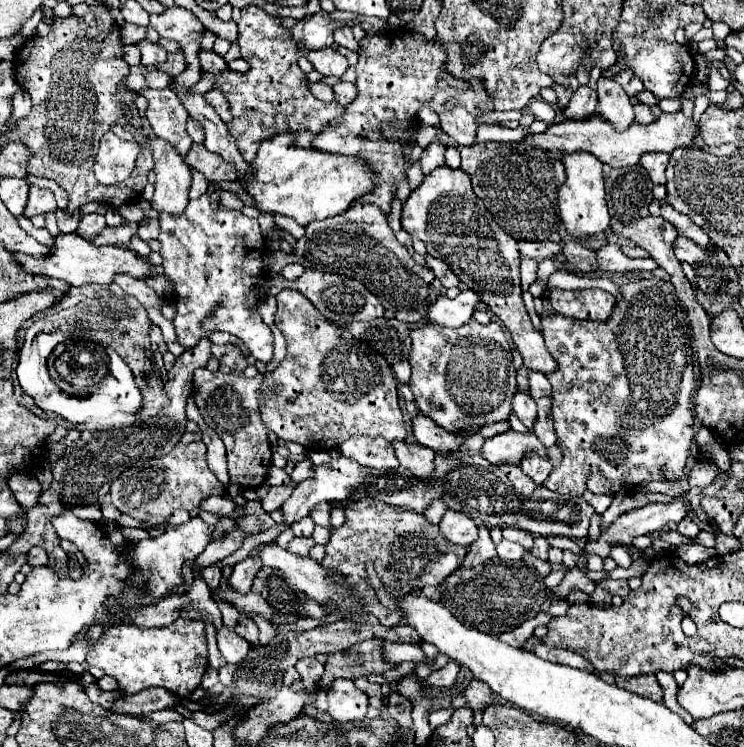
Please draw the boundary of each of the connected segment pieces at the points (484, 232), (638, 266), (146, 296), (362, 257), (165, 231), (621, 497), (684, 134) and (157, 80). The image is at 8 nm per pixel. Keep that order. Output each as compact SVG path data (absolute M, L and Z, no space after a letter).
M439 166L435 168L431 174L423 176L423 182L411 192L411 196L403 202L403 212L401 212L401 226L403 230L407 230L411 236L419 238L425 242L427 252L433 258L443 260L459 278L461 282L465 282L469 288L473 288L479 298L501 318L501 322L505 324L505 328L509 330L513 344L517 346L517 350L523 356L523 362L527 368L549 374L551 370L555 370L557 362L555 358L551 358L541 332L535 330L529 312L523 304L521 298L521 288L519 288L519 248L517 248L517 240L511 238L511 234L507 234L493 218L491 212L487 212L487 208L483 206L483 202L479 202L479 198L475 196L469 176L467 172L463 172L461 168L453 170L449 166Z
M605 244L601 250L597 250L597 262L599 268L605 272L625 272L629 268L633 270L652 271L658 267L652 258L627 258L619 250L617 244Z
M117 274L115 284L119 284L127 294L135 296L143 306L161 306L163 304L163 300L145 284L143 278L131 278L125 274Z
M355 202L339 216L311 222L305 228L305 236L297 240L293 256L307 270L343 274L363 282L385 310L417 310L425 314L443 288L431 270L415 264L407 248L397 242L383 210L375 204Z
M203 194L197 200L189 200L183 214L159 214L161 234L159 254L163 256L163 268L167 280L173 284L175 290L175 306L177 314L173 318L177 342L189 350L199 344L201 338L209 336L211 332L229 332L237 336L245 350L259 362L269 364L273 360L273 332L263 322L257 306L249 308L245 302L247 298L263 284L267 278L265 270L265 238L261 226L255 218L247 218L241 210L223 210L221 204L213 202L209 194Z
M627 492L615 494L611 506L609 506L607 512L601 516L601 530L605 530L607 526L611 526L611 524L613 524L623 512L627 512L627 510L641 508L641 506L645 506L645 504L655 502L667 503L673 500L674 497L666 494L627 494Z
M679 110L675 114L663 112L659 120L651 124L637 124L633 122L631 128L619 132L611 126L611 122L603 122L599 116L589 116L585 120L565 120L559 124L549 126L543 134L527 136L519 144L519 152L525 152L527 148L541 148L541 150L559 150L559 152L591 152L595 158L599 158L603 164L609 164L613 168L621 166L635 166L639 158L645 152L667 152L671 154L679 146L691 146L695 136L699 134L699 124L695 124L691 118L685 118L685 114Z
M149 72L145 76L145 80L147 80L147 88L163 88L171 82L171 76L167 76L163 72Z

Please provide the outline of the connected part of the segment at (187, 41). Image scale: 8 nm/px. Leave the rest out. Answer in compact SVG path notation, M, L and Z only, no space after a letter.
M181 6L167 8L163 14L151 14L151 26L161 34L161 38L169 38L181 44L183 56L187 60L187 70L183 74L185 84L181 88L191 88L201 80L201 64L199 64L199 42L203 24L189 10Z

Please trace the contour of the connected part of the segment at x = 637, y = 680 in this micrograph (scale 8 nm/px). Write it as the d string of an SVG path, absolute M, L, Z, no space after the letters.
M643 674L643 676L633 676L633 678L623 678L623 688L633 692L633 694L651 698L651 700L663 700L663 690L661 690L655 674Z

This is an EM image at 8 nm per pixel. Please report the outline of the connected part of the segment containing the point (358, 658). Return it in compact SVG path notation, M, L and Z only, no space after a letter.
M373 638L363 642L357 642L349 652L351 656L345 656L343 652L335 652L329 656L325 664L325 674L319 682L319 686L331 686L335 678L357 678L367 676L371 672L387 672L393 670L395 664L389 664L383 656L383 644L385 640Z

